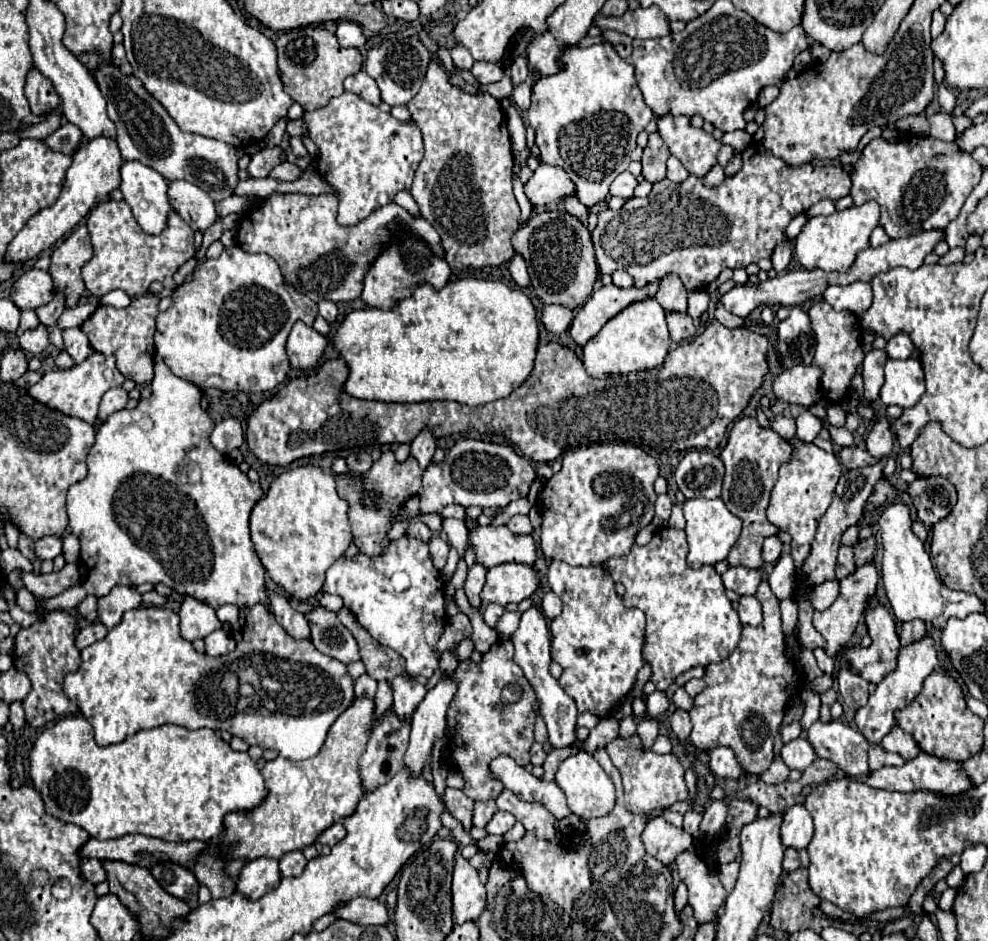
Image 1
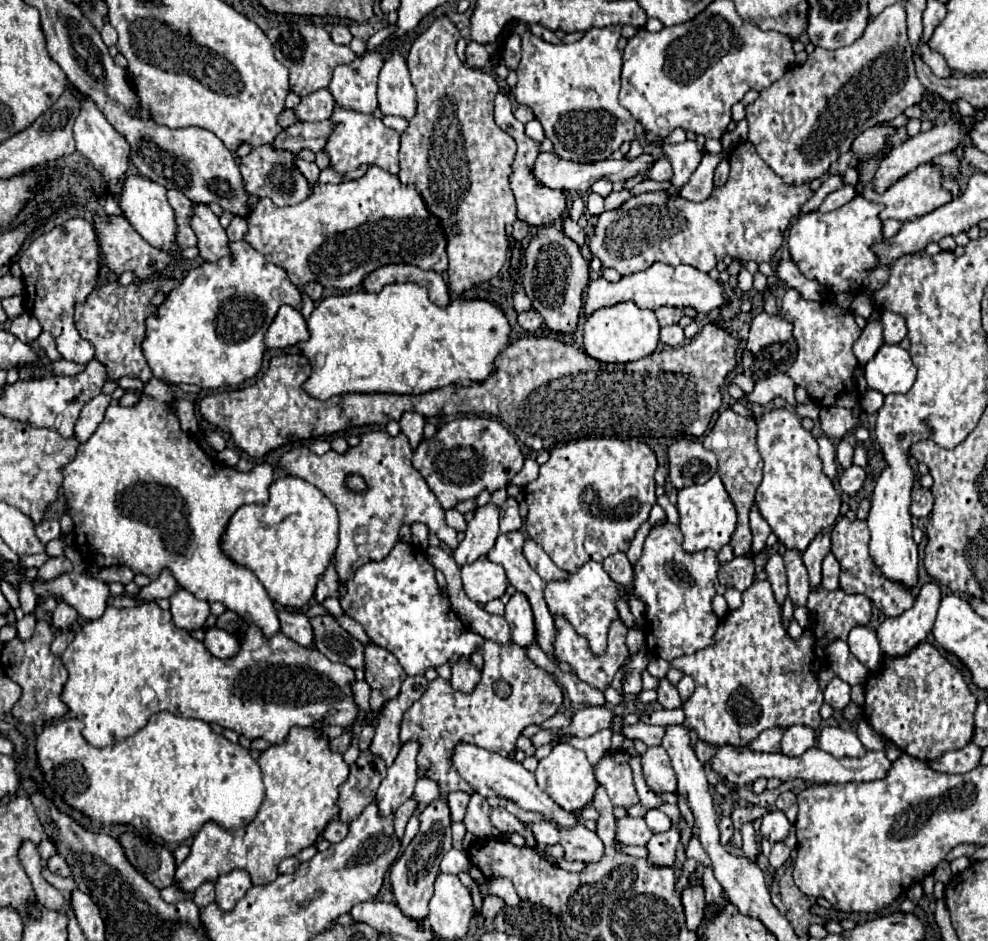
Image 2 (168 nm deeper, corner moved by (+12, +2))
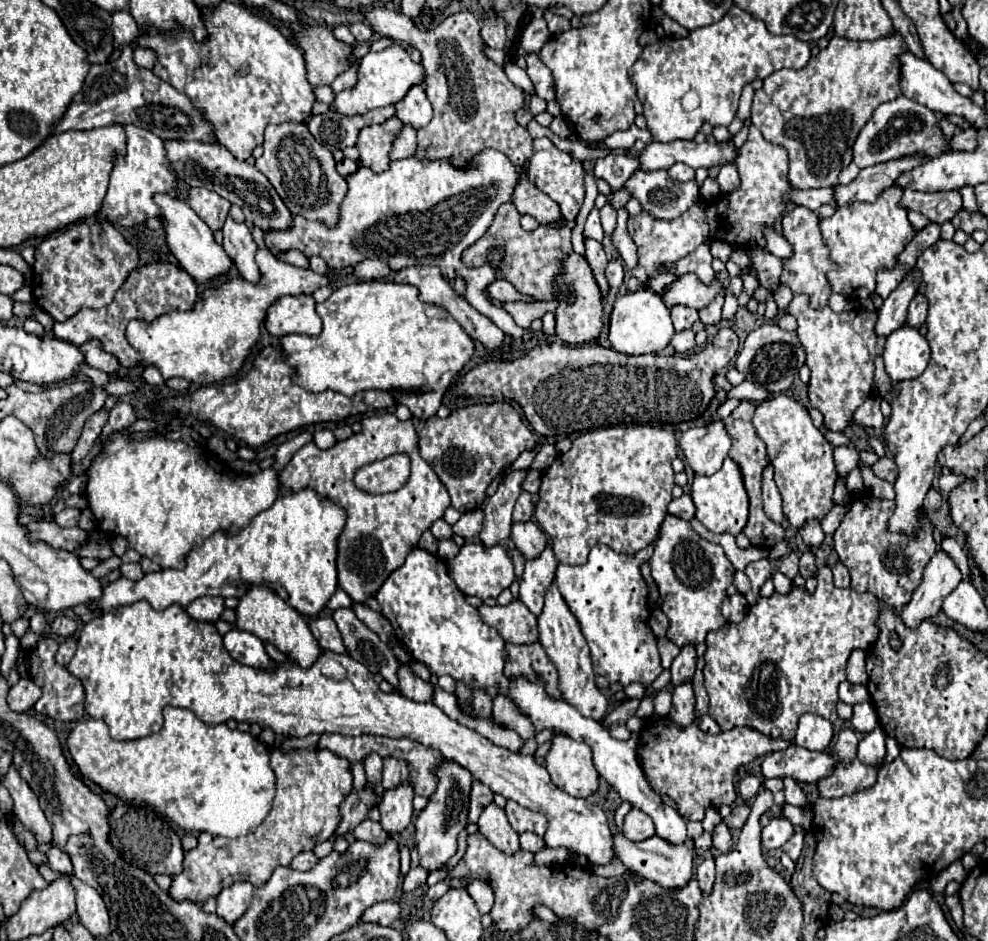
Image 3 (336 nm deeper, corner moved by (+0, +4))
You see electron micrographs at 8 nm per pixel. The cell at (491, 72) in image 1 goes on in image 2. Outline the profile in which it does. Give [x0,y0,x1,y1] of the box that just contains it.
[466,40,490,68]

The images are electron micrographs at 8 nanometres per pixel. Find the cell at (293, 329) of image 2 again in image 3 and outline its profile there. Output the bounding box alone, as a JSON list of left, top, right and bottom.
[266,296,322,336]

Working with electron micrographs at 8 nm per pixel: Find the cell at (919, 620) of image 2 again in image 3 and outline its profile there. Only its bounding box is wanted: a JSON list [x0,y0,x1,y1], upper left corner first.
[900,552,962,628]

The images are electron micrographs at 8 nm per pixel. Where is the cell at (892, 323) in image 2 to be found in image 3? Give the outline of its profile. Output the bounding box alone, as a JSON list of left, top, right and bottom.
[906,296,928,328]

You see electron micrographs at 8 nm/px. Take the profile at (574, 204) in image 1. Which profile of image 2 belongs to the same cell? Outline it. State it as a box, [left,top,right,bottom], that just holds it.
[562,218,586,248]

